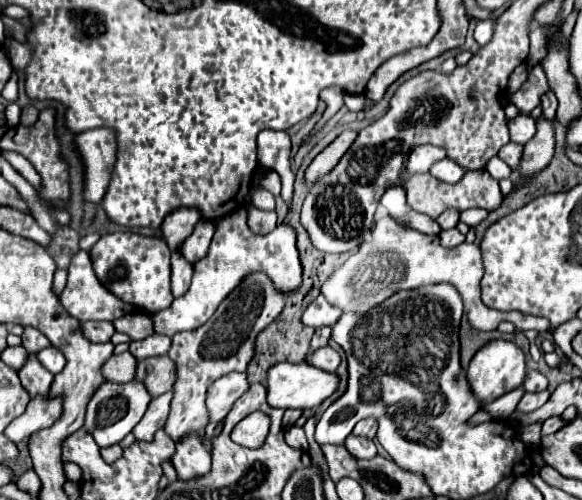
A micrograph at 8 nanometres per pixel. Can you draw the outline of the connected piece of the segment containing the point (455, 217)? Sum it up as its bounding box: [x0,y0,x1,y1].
[435,209,459,229]

